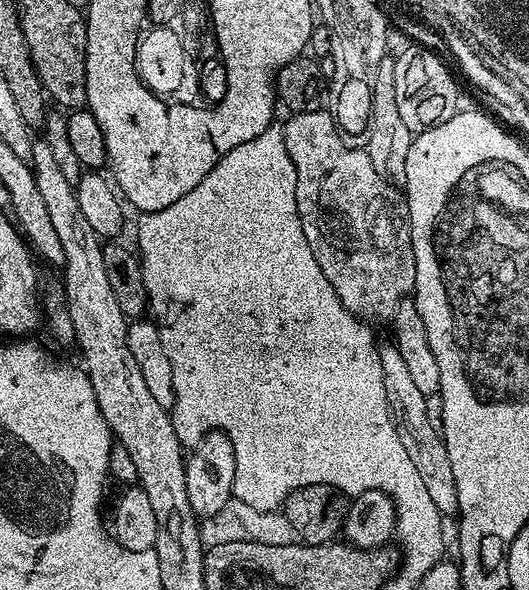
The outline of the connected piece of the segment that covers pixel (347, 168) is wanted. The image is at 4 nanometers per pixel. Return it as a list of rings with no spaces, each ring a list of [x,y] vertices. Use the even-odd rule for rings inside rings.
[[[328,110],[293,112],[287,118],[282,127],[296,171],[298,218],[322,274],[358,319],[392,322],[400,304],[416,291],[405,193],[378,174],[367,150],[348,144]]]

